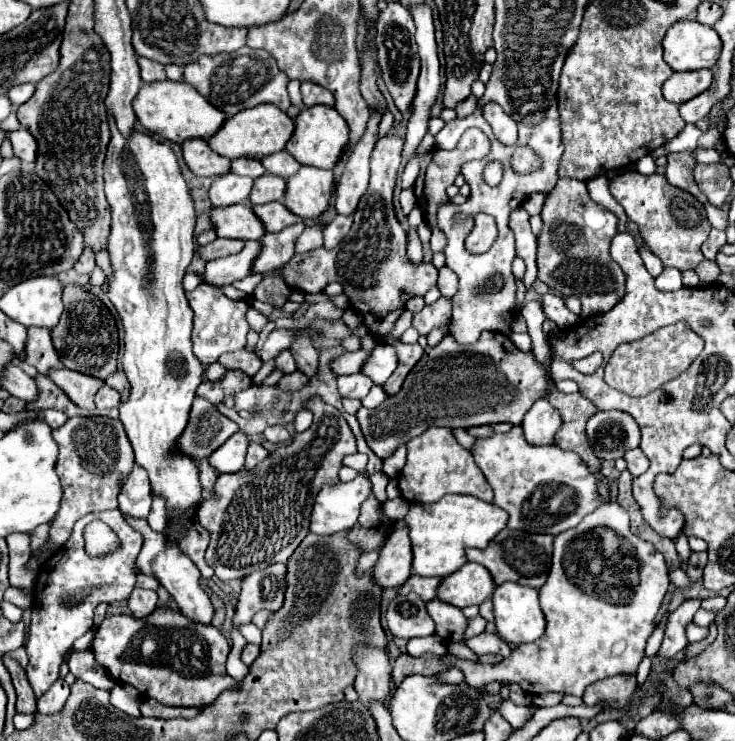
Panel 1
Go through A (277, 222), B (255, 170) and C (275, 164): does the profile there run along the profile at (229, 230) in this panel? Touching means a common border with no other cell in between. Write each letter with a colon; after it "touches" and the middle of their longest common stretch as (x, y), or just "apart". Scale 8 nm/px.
A: touches (258, 218)
B: apart
C: apart

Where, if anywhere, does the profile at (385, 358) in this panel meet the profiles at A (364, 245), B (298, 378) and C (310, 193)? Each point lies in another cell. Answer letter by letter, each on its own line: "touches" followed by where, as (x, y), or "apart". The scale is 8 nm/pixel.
A: touches (396, 359)
B: apart
C: apart

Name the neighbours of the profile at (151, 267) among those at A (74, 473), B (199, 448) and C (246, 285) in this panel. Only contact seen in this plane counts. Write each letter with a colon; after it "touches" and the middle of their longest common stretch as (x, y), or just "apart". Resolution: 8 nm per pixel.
A: touches (128, 440)
B: touches (183, 432)
C: apart

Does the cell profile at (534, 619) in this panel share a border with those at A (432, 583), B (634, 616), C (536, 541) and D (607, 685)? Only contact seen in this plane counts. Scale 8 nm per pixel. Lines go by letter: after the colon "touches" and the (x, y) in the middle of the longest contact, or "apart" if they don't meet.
A: apart
B: touches (545, 623)
C: touches (519, 583)
D: apart

